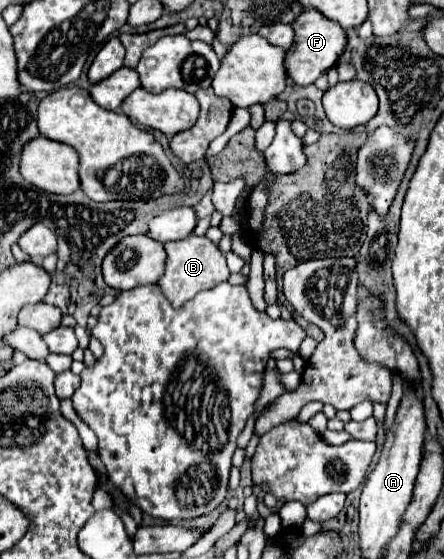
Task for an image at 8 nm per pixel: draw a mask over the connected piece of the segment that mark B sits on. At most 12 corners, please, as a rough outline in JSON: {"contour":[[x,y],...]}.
{"contour":[[206,237],[164,243],[158,281],[180,307],[226,281],[226,257]]}

